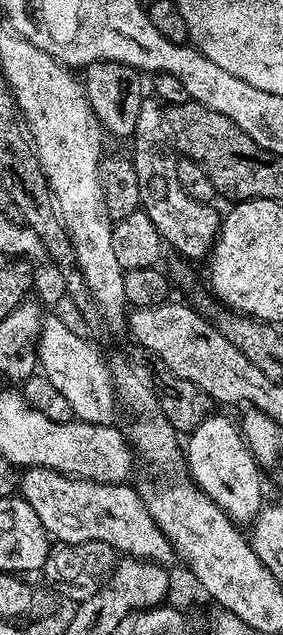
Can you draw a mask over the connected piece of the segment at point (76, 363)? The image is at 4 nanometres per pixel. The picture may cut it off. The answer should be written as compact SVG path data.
M55 318L44 321L41 338L37 342L37 358L40 371L49 379L51 386L67 398L74 417L86 424L112 425L119 409L119 397L113 386L113 378L106 357L101 357L89 345L90 341L79 334L71 334L63 322Z

